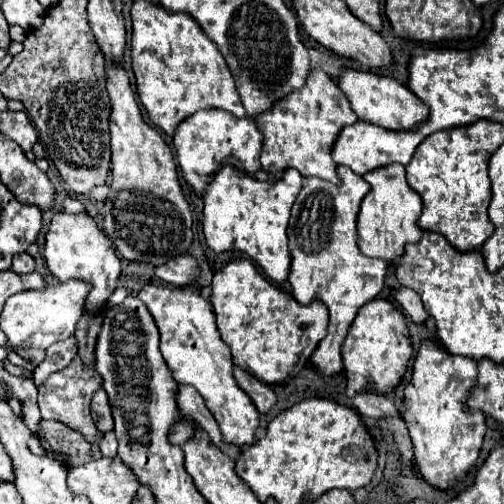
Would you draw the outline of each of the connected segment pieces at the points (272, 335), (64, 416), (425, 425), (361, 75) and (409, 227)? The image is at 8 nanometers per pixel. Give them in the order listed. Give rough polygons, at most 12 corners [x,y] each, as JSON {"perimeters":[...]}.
{"perimeters":[[[247,259],[209,301],[233,365],[267,385],[297,377],[327,335]],[[77,355],[39,385],[43,419],[99,443],[89,413],[101,377]],[[425,341],[405,387],[419,475],[451,489],[477,463],[477,363]],[[347,69],[337,85],[361,121],[413,131],[429,107],[393,77]],[[405,167],[363,175],[359,249],[389,265],[417,243],[421,197]]]}

